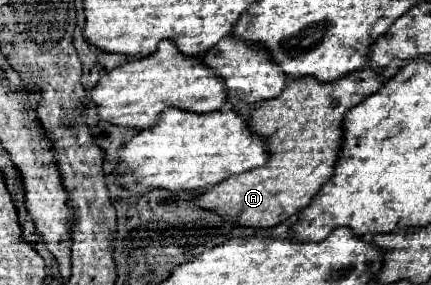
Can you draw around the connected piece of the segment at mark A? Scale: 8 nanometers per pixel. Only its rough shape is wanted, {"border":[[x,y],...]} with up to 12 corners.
{"border":[[293,79],[255,107],[265,167],[197,205],[273,227],[333,177],[349,109],[385,81]]}

